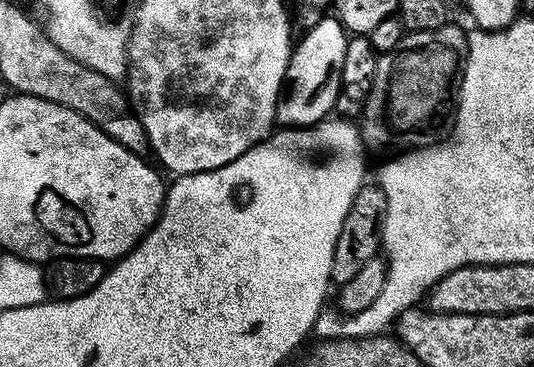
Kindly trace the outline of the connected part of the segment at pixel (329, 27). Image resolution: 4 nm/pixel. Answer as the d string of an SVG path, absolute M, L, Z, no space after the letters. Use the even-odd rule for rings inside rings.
M322 17L313 26L307 28L303 32L304 36L299 36L298 42L292 48L292 56L288 62L288 68L284 74L284 80L280 86L280 96L276 102L276 123L279 124L281 128L287 129L290 127L312 127L318 122L321 122L333 114L334 108L336 106L336 98L338 97L338 89L340 88L340 78L342 77L342 61L346 57L346 41L349 39L349 32L344 30L343 25L341 25L340 20L335 17Z

